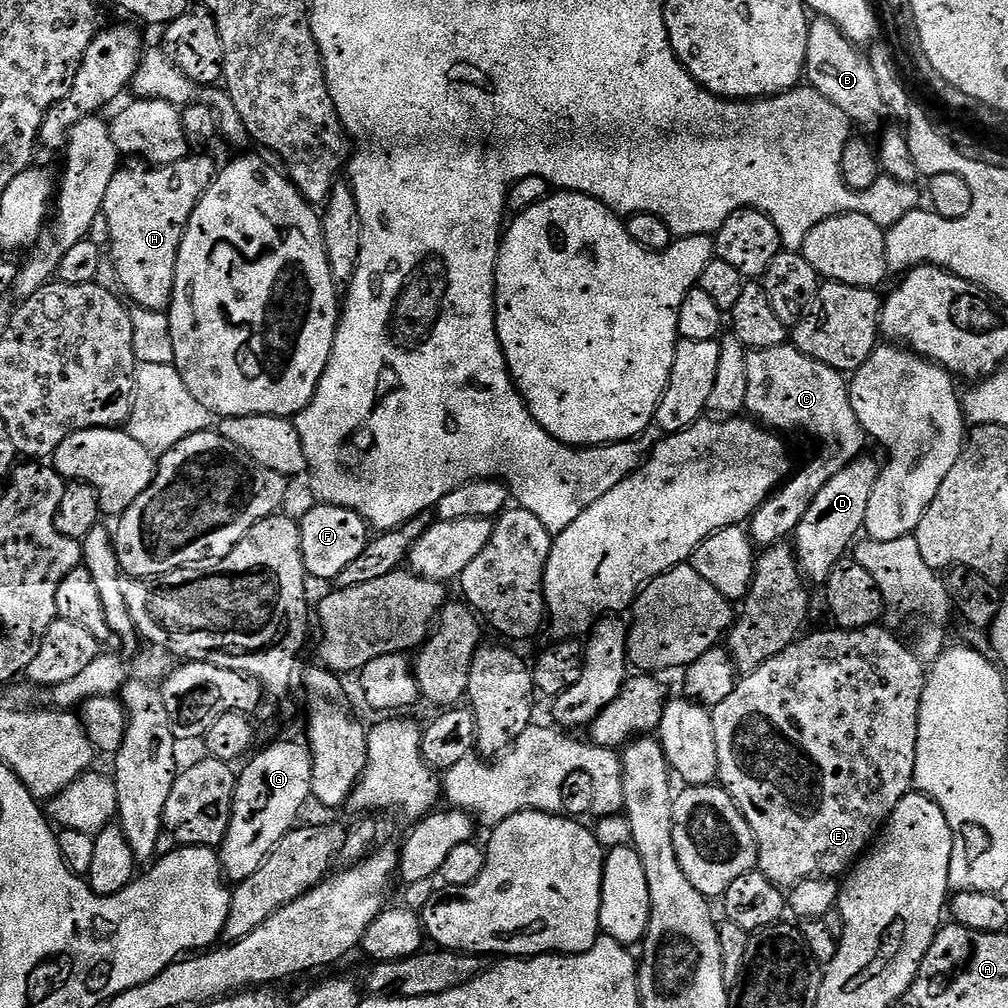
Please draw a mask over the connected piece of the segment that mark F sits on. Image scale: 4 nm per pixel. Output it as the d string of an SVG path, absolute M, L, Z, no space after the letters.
M323 502L315 505L304 517L299 517L300 537L302 538L302 556L304 571L316 580L335 582L338 574L366 550L370 539L370 525L354 510L334 506Z

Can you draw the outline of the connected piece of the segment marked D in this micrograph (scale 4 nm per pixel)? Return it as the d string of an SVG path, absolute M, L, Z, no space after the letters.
M871 454L862 455L850 462L846 470L834 474L834 478L830 478L830 482L826 482L826 486L818 492L814 502L810 502L810 510L806 510L794 533L794 551L803 575L813 585L827 585L834 566L849 555L854 541L864 532L870 494L874 494L881 467L881 461L876 461Z

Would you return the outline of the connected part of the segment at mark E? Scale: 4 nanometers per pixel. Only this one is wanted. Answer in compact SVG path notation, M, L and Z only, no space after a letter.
M880 627L801 635L790 647L782 650L782 654L758 666L758 670L741 675L730 696L711 709L714 742L718 746L719 787L728 791L730 798L746 818L750 830L754 830L758 871L770 878L770 882L793 886L800 880L836 878L847 873L877 839L898 802L902 802L905 794L913 791L914 754L918 746L918 710L922 702L926 668L909 645L907 648L894 633Z

